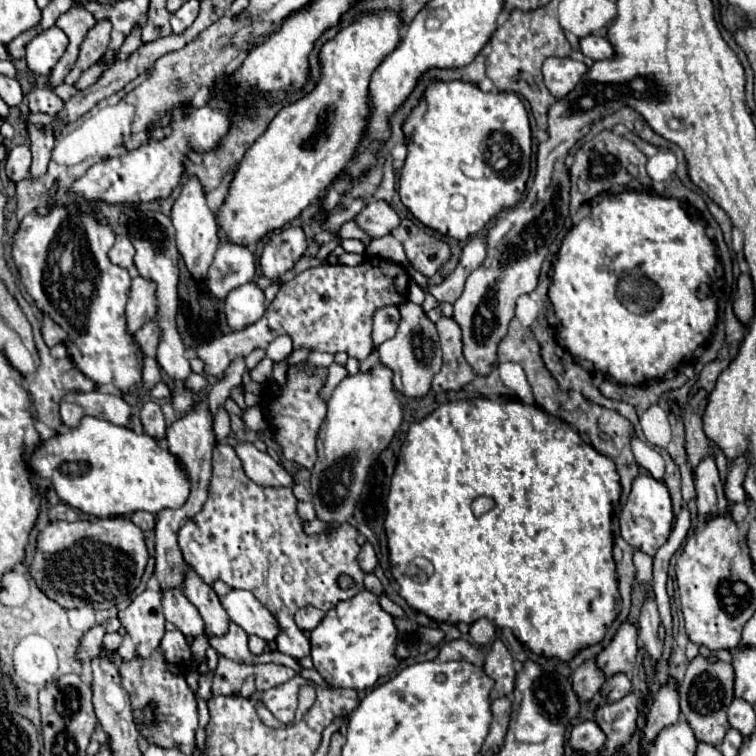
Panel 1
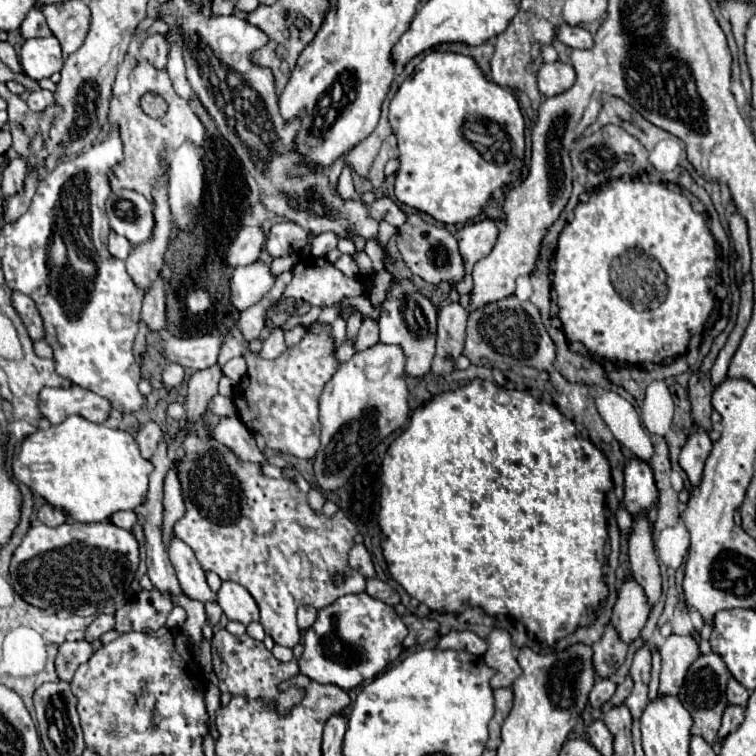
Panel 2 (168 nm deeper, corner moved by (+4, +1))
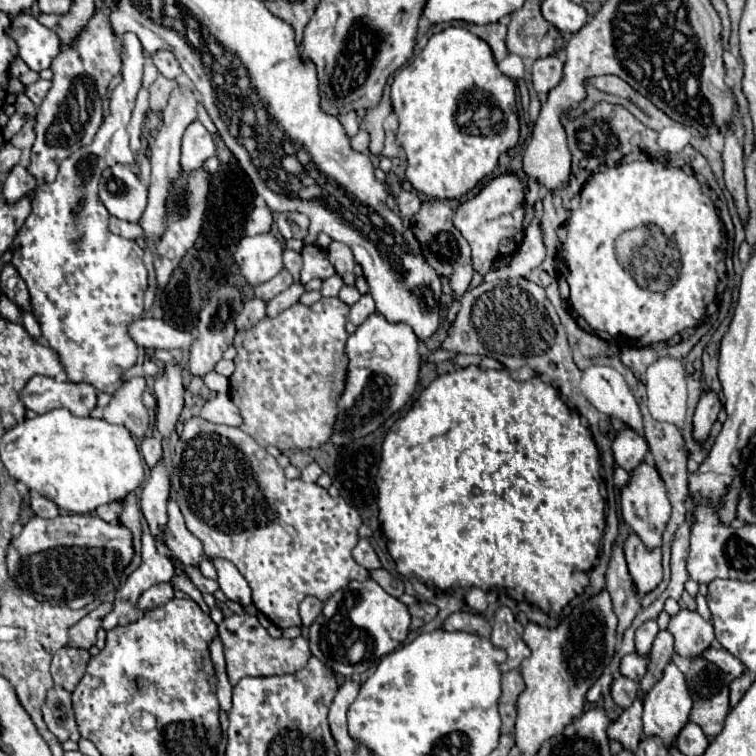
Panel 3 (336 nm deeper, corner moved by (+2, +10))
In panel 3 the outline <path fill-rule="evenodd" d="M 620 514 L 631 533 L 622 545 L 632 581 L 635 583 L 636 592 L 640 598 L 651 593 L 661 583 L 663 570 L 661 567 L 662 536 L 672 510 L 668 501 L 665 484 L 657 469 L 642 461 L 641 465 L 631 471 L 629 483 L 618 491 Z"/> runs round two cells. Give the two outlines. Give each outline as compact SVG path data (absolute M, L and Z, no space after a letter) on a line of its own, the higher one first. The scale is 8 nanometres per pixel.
M642 461L641 465L631 471L628 485L618 491L618 501L621 509L619 516L631 528L632 533L636 534L649 550L660 548L672 507L668 501L665 484L655 466Z
M631 532L622 545L622 549L636 592L642 599L662 581L661 548L649 550L646 545L643 545L641 539Z

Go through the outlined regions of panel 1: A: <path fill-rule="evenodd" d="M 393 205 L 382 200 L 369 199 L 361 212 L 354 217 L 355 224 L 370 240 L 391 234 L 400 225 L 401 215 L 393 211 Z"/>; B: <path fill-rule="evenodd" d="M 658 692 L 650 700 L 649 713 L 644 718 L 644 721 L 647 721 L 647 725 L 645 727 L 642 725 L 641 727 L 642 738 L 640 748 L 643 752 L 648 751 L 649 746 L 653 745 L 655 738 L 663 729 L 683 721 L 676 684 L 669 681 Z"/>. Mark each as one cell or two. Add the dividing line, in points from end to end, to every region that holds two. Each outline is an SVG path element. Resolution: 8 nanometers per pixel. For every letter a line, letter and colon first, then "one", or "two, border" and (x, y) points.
A: one
B: one

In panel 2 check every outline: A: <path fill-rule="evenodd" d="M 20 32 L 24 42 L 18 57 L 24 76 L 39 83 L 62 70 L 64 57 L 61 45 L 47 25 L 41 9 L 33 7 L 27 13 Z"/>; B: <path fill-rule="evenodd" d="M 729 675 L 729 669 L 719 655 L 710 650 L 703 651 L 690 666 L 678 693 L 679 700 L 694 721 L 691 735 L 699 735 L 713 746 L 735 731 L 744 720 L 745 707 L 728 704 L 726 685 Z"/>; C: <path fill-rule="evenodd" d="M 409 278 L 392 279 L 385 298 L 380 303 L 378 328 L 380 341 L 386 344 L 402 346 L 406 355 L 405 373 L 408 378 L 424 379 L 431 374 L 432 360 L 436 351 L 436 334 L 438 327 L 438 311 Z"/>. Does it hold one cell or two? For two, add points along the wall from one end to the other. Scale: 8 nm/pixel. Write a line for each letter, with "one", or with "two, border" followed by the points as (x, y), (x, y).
A: two, border (53, 35), (38, 36), (24, 39)
B: two, border (728, 704), (723, 711), (717, 730), (718, 741)
C: one

